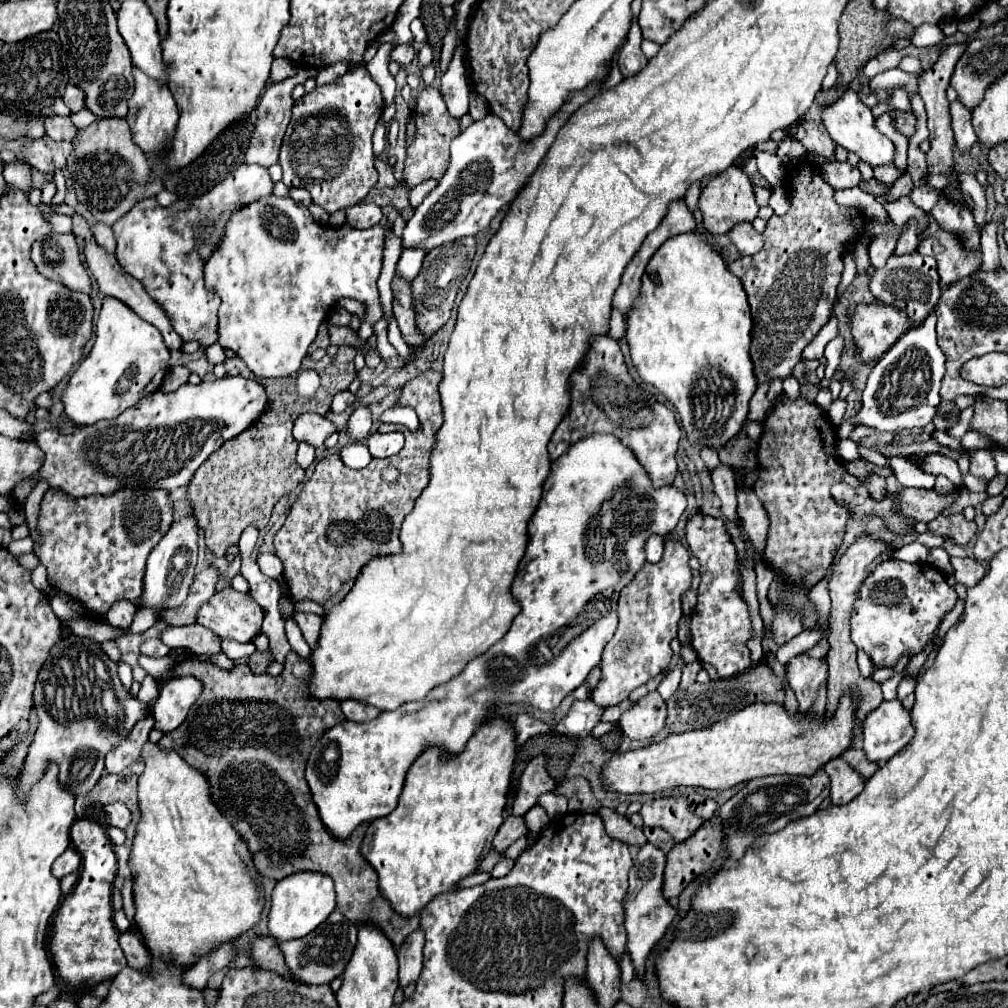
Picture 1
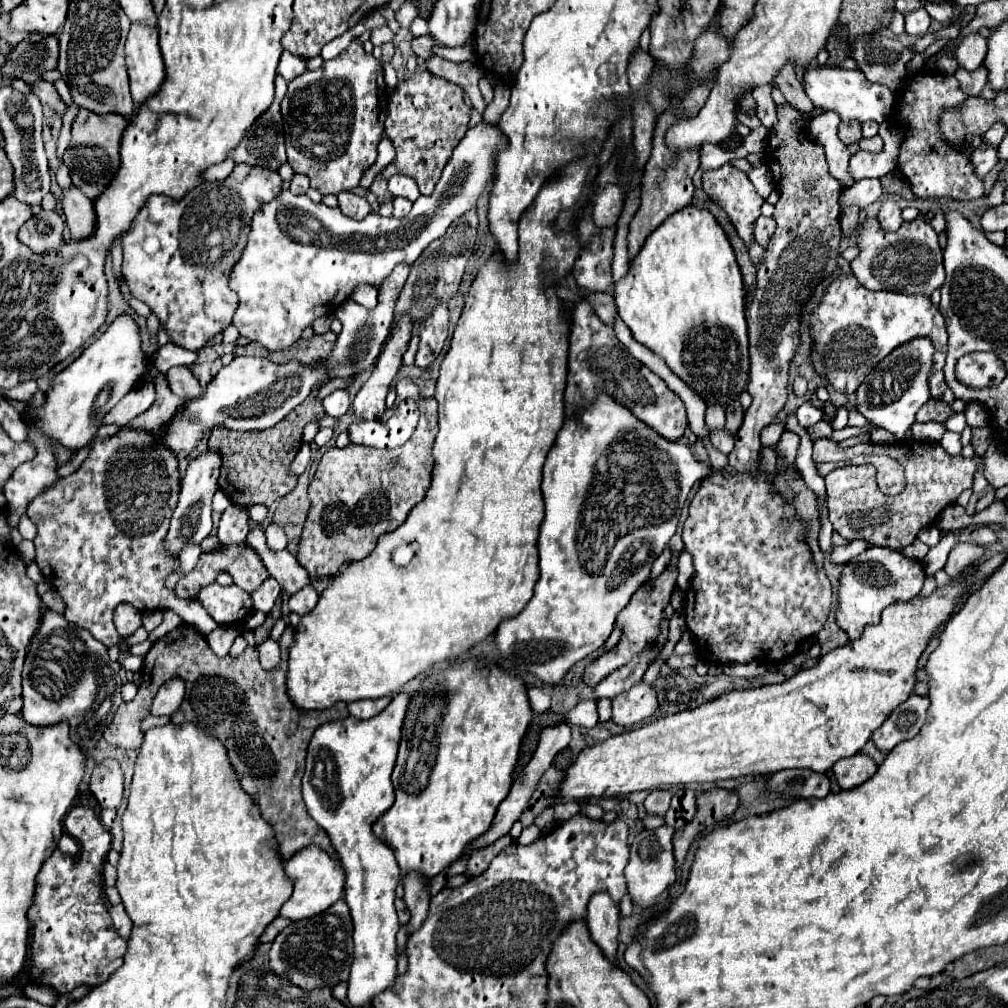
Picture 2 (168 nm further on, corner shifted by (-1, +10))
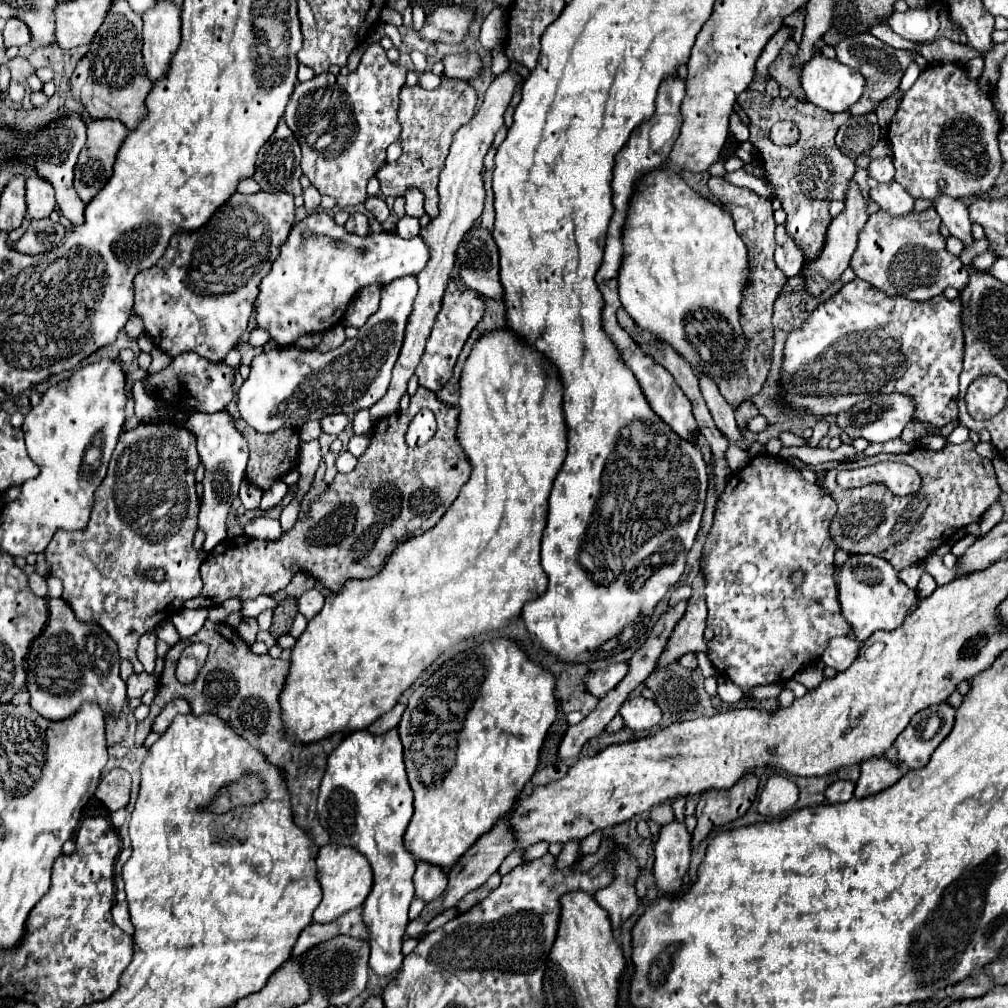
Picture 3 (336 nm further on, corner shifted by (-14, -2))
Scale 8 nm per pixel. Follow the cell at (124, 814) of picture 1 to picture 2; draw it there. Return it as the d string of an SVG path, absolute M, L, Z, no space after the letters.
M106 758L94 768L90 790L102 808L116 810L120 806L122 790L124 790L124 776L114 758Z

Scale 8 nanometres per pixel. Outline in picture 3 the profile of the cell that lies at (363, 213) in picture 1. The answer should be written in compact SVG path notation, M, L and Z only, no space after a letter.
M353 214L349 216L349 220L345 222L345 230L349 234L357 234L357 236L367 236L369 234L369 224L367 224L367 216L365 214Z

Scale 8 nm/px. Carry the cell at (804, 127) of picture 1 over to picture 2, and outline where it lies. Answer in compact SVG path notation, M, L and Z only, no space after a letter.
M784 66L780 70L780 74L776 76L774 84L780 88L780 92L784 94L784 98L802 114L812 116L814 112L814 104L810 102L810 98L806 98L804 94L804 86L800 84L800 80L796 78L796 72L792 66Z

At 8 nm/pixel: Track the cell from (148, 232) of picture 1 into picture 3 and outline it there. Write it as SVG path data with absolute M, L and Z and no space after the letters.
M235 192L215 214L213 218L199 230L195 232L177 232L173 238L171 238L171 244L167 248L167 252L161 256L161 260L157 262L155 268L151 270L145 270L143 274L139 274L135 278L135 314L143 320L143 330L149 338L153 338L153 344L155 348L159 348L161 352L169 354L171 358L183 354L183 352L195 352L211 362L217 362L217 360L223 360L227 356L227 352L233 348L233 344L241 338L241 334L245 332L247 328L247 320L249 316L253 314L253 302L259 294L259 284L261 280L269 274L271 270L271 264L275 262L275 258L279 256L279 248L283 246L283 242L287 240L287 234L291 230L295 222L295 206L293 206L293 196L291 194L283 194L283 192L277 192L277 194L269 194L269 192L257 192L257 194L251 194L251 196L245 196L245 194L239 194Z

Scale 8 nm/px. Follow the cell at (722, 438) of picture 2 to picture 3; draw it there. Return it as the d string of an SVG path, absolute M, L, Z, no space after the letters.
M697 374L699 378L699 386L703 392L703 398L707 402L707 408L711 410L711 416L717 424L717 428L731 440L741 440L741 432L737 428L735 422L735 410L729 402L725 402L725 398L721 396L717 382L711 382L711 378L707 378L707 374Z

